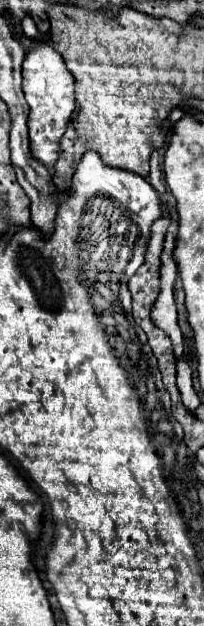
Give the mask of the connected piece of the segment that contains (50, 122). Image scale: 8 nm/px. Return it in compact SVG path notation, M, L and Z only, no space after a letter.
M37 44L23 60L23 94L29 104L29 138L33 156L45 166L53 166L59 152L59 140L75 110L75 78L69 74L65 60L51 44Z

